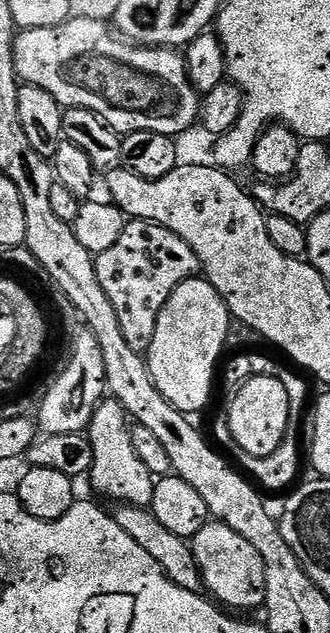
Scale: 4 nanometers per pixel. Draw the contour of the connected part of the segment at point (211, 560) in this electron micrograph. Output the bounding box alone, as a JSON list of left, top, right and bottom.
[191,521,265,613]

